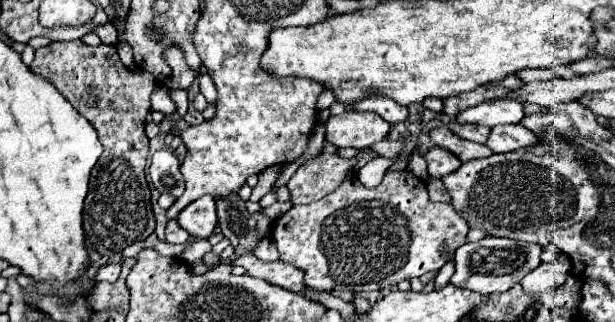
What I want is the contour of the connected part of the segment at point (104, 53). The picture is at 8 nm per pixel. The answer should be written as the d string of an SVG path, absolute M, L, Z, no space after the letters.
M57 41L43 49L35 51L35 61L31 63L31 69L45 79L49 79L57 89L71 101L71 105L93 125L93 129L99 135L99 141L103 145L103 155L99 157L97 165L91 171L89 181L89 193L85 197L85 209L83 209L83 227L85 227L85 239L95 251L103 251L103 255L111 257L113 253L123 251L135 241L143 241L149 237L155 229L155 219L151 211L151 195L145 181L145 161L149 153L149 137L145 135L145 113L151 107L149 97L155 89L155 77L145 71L131 71L127 69L113 45L99 45L89 47L83 41Z

